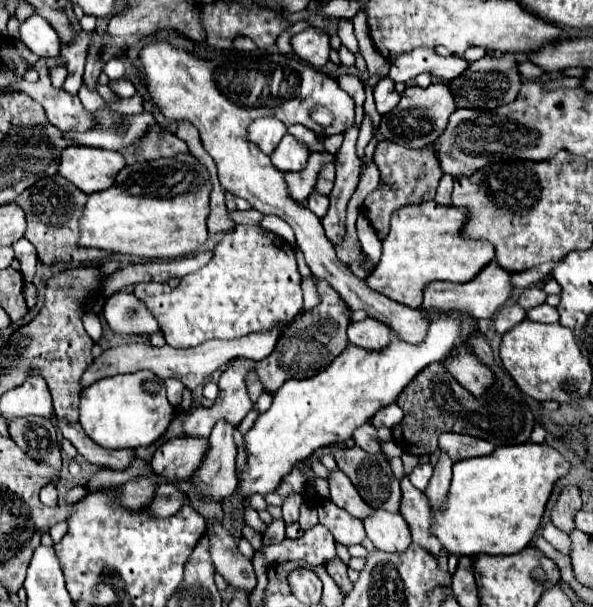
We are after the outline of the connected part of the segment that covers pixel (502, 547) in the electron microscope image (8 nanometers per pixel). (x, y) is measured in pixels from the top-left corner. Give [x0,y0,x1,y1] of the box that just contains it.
[431,444,569,556]

